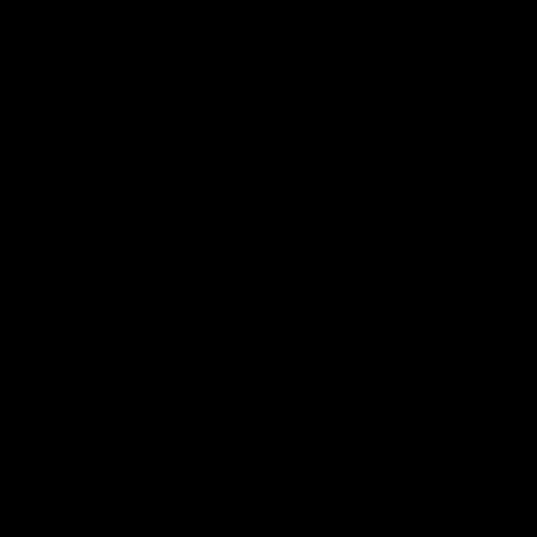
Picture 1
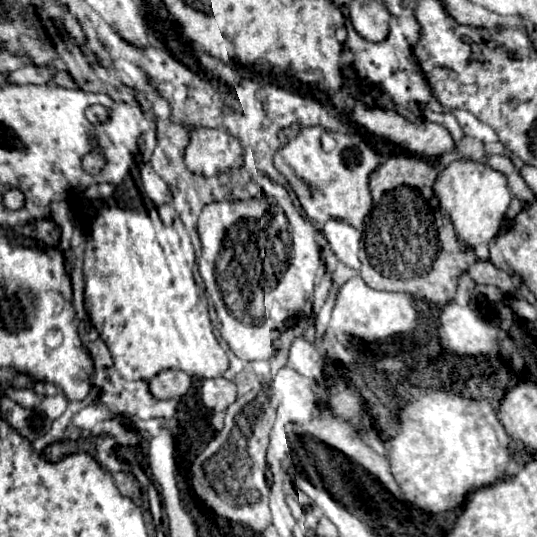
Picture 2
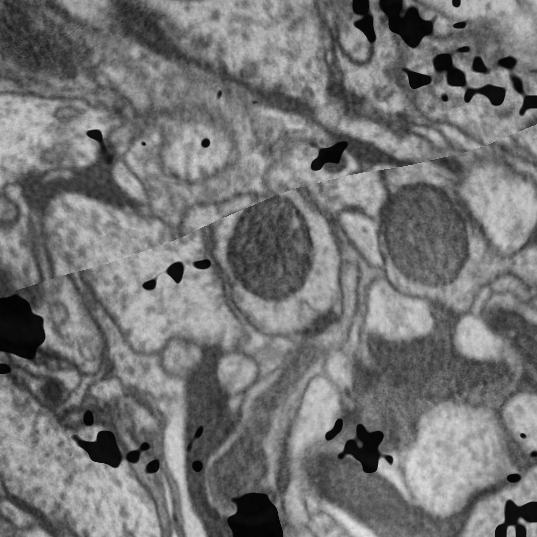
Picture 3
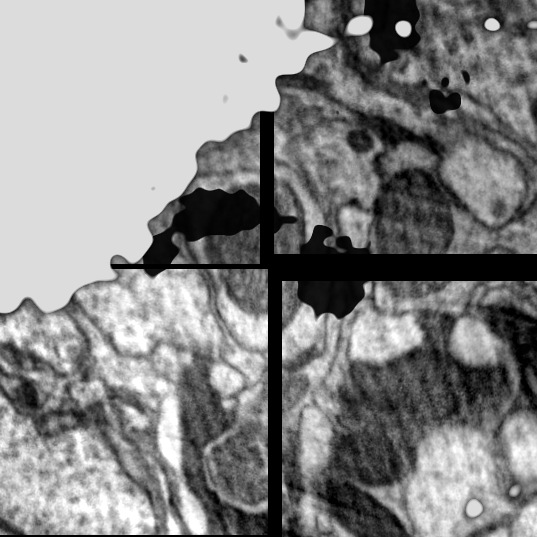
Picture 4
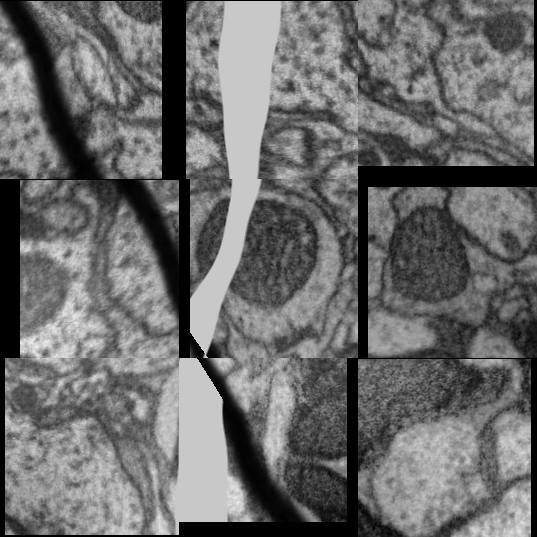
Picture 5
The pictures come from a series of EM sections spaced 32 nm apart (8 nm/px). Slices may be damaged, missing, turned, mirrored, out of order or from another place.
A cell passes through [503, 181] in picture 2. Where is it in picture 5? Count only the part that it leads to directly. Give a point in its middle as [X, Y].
[501, 216]

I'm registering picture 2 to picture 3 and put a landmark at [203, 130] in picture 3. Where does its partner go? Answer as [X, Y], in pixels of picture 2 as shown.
[219, 136]

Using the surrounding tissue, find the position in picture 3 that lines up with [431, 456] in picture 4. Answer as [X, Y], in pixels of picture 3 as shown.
[433, 428]

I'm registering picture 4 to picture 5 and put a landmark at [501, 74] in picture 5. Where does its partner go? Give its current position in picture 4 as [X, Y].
[493, 52]

